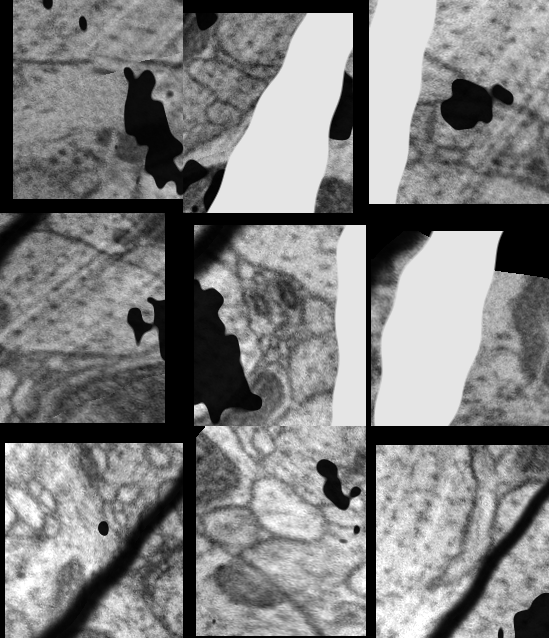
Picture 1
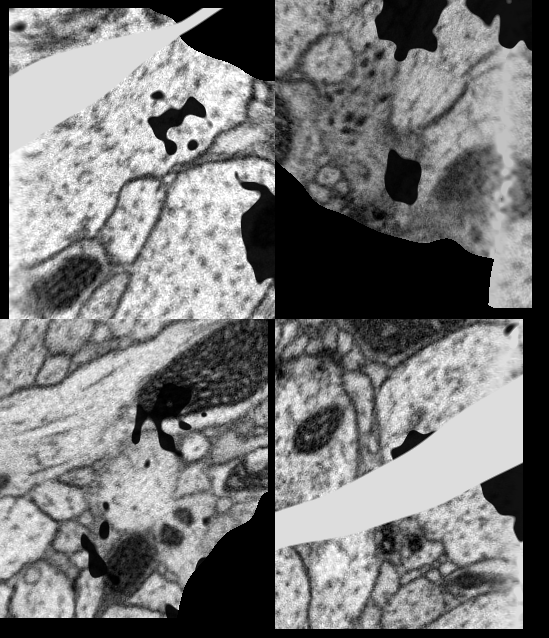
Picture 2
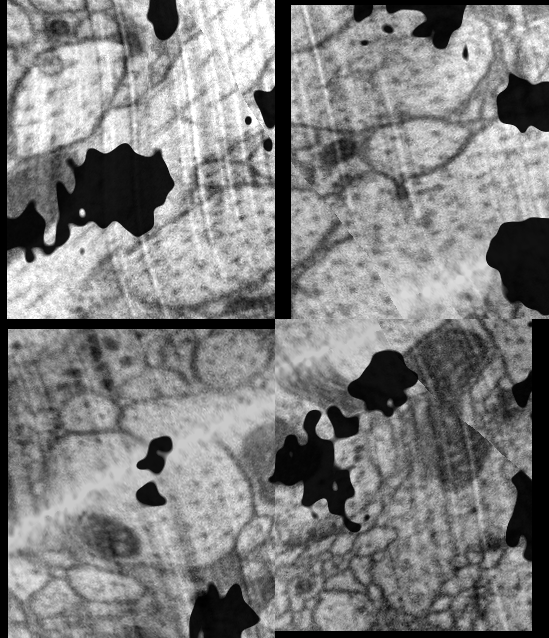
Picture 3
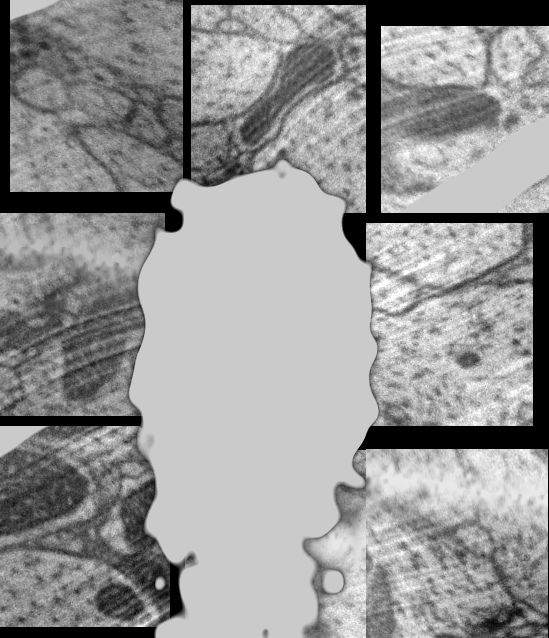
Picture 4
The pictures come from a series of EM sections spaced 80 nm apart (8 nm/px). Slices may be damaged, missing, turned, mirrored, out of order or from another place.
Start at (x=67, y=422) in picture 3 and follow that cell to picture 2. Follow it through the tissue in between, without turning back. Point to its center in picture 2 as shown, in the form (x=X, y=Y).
(x=330, y=64)

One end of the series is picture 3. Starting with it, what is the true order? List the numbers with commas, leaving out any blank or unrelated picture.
3, 2, 4, 1

